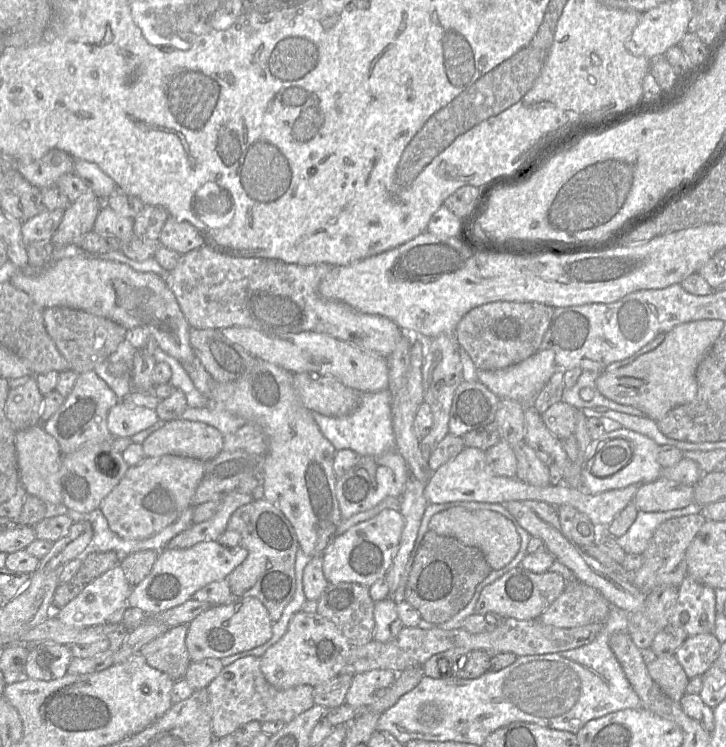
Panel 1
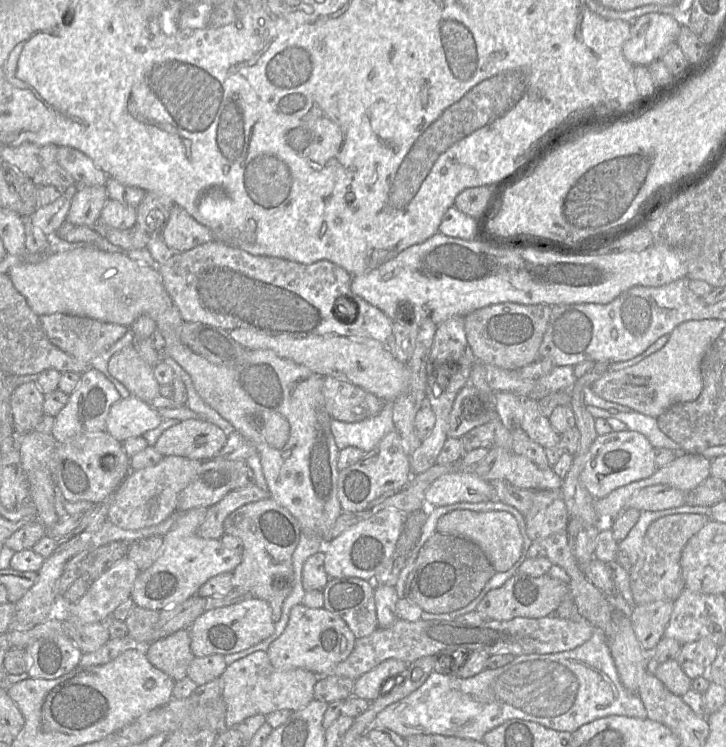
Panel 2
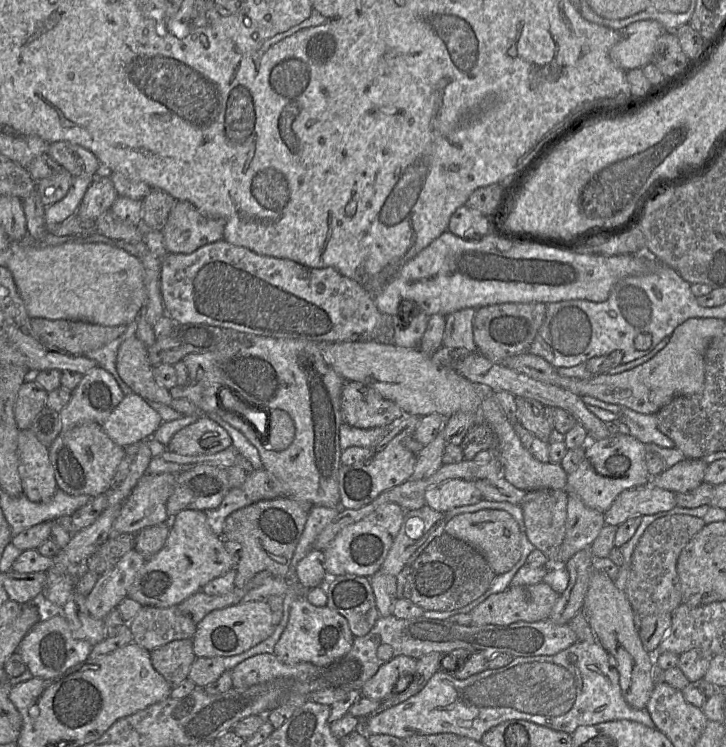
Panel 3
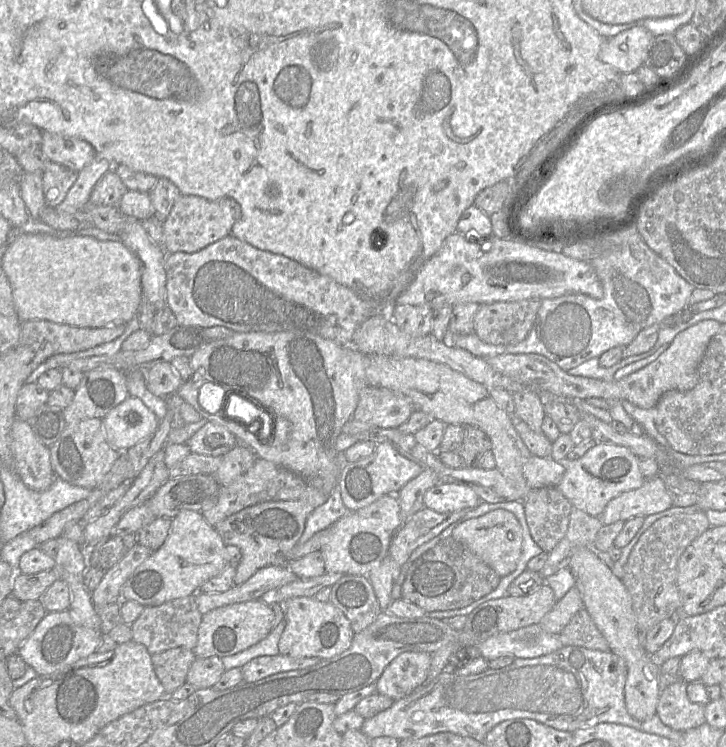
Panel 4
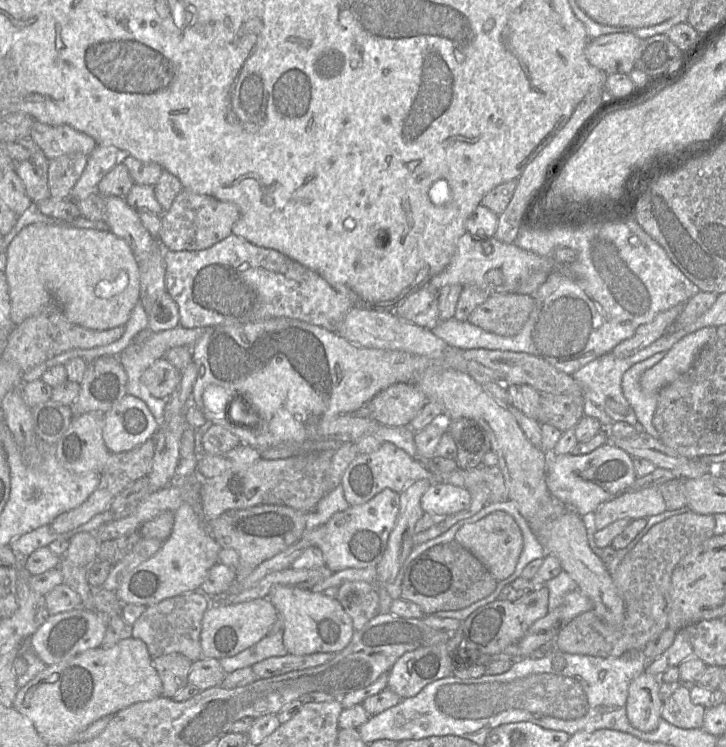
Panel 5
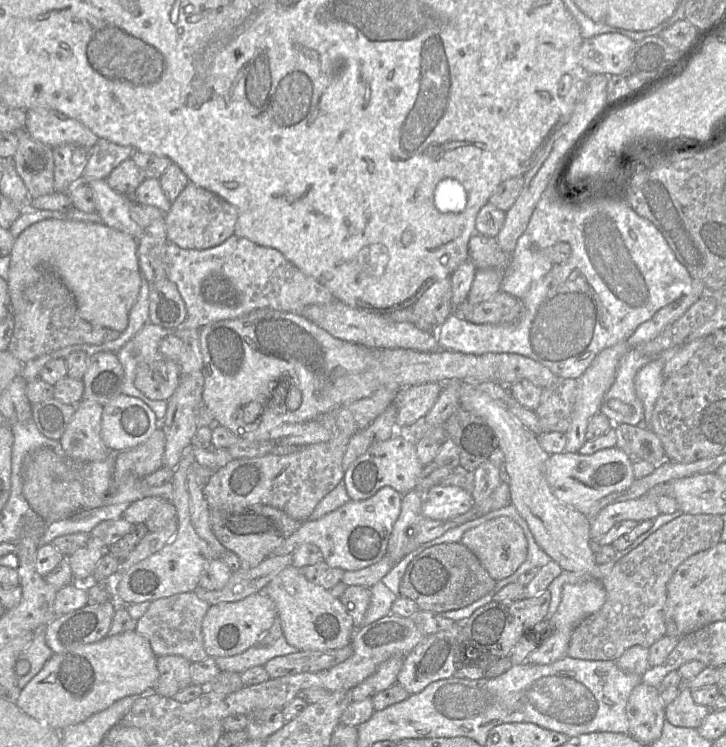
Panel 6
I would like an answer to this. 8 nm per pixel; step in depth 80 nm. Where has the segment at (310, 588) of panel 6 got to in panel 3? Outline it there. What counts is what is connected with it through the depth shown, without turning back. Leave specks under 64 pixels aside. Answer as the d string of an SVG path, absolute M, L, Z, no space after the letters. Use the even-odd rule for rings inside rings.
M298 597L290 606L288 623L275 644L273 654L285 664L308 662L324 667L346 655L354 641L348 621L327 606L316 607L305 597Z

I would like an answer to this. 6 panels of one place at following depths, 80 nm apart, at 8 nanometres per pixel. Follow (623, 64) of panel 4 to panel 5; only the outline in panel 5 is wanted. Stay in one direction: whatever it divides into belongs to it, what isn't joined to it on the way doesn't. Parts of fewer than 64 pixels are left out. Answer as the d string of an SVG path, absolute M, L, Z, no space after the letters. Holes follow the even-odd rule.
M631 32L601 35L589 39L585 55L591 65L606 74L629 74L635 68L641 40Z

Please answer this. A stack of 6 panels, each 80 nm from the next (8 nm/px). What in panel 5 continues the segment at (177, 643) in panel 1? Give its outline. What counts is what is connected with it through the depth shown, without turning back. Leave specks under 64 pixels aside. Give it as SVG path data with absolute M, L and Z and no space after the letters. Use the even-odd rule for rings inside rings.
M170 653L153 658L162 682L162 696L172 698L188 684L192 661L179 653Z

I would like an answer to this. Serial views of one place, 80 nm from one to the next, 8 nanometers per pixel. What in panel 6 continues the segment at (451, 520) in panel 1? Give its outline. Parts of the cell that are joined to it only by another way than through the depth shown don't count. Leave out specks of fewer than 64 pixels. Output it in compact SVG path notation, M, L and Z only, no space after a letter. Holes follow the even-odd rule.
M507 516L493 518L467 530L460 543L477 556L490 576L496 581L514 574L527 558L528 543L525 534L522 528Z

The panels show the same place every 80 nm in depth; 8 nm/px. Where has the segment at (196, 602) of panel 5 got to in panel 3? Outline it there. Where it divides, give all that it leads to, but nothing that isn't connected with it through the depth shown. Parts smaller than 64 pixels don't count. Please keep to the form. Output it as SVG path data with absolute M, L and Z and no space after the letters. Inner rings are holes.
M172 606L142 607L128 625L133 642L151 652L174 640L192 640L197 624Z

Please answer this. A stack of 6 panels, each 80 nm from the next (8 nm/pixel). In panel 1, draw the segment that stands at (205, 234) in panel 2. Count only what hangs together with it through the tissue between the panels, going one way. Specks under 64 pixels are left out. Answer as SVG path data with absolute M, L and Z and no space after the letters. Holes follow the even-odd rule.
M169 217L165 223L159 243L179 254L186 254L207 243L201 232L186 221L177 221Z

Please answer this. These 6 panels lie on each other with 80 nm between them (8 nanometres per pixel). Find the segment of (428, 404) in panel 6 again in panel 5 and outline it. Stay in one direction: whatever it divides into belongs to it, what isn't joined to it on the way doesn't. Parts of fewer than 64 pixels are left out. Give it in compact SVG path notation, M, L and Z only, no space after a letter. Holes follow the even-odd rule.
M397 383L376 394L367 404L367 416L386 426L409 426L428 402L415 385Z

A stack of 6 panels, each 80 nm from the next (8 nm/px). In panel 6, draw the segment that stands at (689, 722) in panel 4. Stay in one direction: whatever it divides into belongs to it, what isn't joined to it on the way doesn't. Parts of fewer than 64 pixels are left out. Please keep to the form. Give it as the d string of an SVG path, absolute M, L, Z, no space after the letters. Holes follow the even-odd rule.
M683 682L678 696L665 706L665 720L677 727L697 729L709 712L709 707L694 702L692 689Z

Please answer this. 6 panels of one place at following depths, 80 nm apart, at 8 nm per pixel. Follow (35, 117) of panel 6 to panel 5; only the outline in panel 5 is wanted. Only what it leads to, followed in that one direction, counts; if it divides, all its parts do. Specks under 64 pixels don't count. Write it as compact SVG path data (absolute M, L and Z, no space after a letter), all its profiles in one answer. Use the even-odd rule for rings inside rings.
M37 120L34 121L29 138L49 160L74 153L89 156L98 145L93 137L69 125L49 125Z

